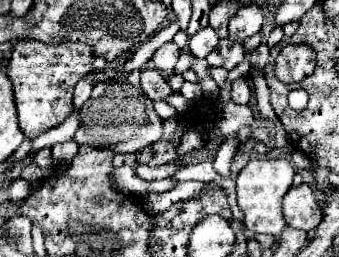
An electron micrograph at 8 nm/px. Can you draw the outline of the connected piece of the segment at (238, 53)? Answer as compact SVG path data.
M231 38L219 40L217 48L207 56L209 66L221 66L225 70L233 70L237 64L241 64L245 58L245 48L239 42L233 42Z

